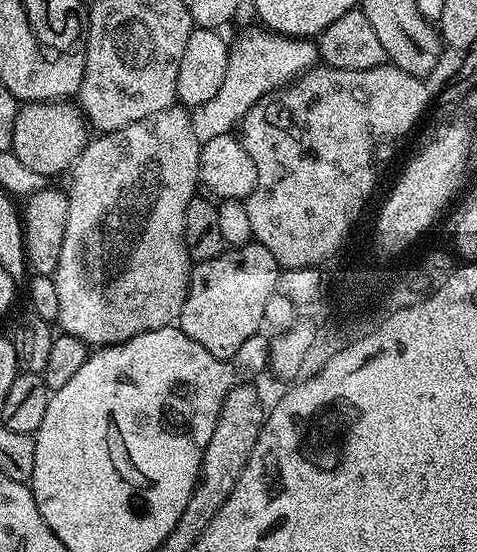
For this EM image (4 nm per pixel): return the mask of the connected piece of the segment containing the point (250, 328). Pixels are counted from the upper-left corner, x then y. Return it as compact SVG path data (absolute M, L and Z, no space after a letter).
M257 242L249 243L243 248L231 247L211 260L199 260L190 270L188 294L184 298L182 313L176 324L184 334L188 334L188 338L192 338L192 342L200 342L200 346L204 346L204 350L212 354L215 360L233 361L240 346L244 346L244 342L248 342L252 334L260 331L264 324L264 308L268 298L280 284L280 269L276 258L272 258L272 250Z

